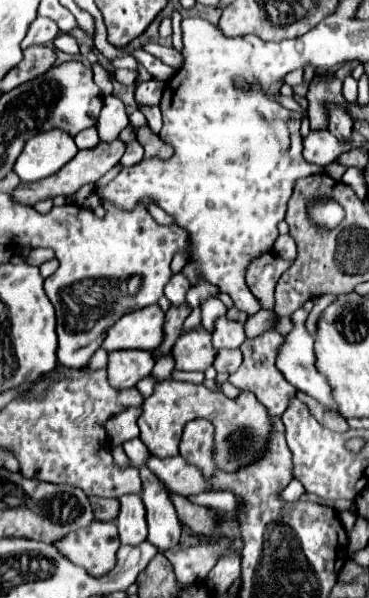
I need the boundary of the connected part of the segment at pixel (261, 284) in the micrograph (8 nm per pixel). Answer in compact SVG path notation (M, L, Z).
M268 253L268 255L262 255L260 259L256 259L248 267L248 273L246 273L248 287L258 297L258 301L264 309L274 307L274 287L276 287L280 275L284 271L288 271L290 265L292 265L292 261L286 261L286 259L274 257L274 253Z

